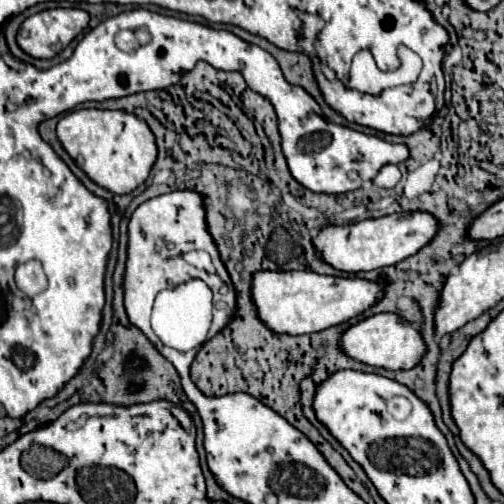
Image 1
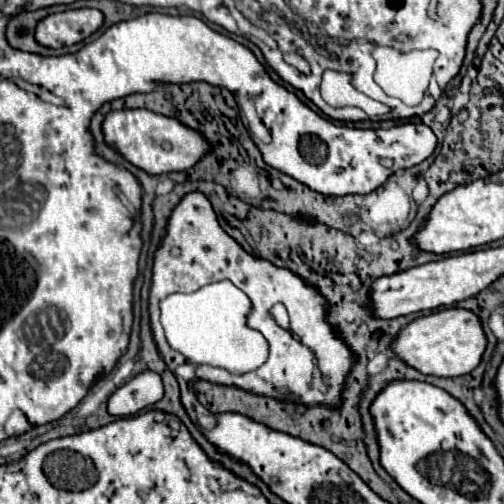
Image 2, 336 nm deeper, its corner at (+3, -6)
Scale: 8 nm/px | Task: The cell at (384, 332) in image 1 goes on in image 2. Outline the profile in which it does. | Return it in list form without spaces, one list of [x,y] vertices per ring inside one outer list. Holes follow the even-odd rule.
[[[445,308],[429,316],[415,318],[411,324],[403,326],[399,334],[391,340],[389,350],[393,358],[403,360],[409,368],[431,376],[463,376],[469,374],[481,360],[485,350],[485,334],[481,330],[479,318],[461,308]]]

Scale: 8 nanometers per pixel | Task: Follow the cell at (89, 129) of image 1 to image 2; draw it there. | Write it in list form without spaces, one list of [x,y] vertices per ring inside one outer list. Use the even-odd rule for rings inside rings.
[[[111,110],[103,118],[101,130],[105,142],[111,148],[115,148],[127,162],[151,176],[187,170],[209,150],[209,144],[199,132],[189,130],[173,118],[149,110]]]

